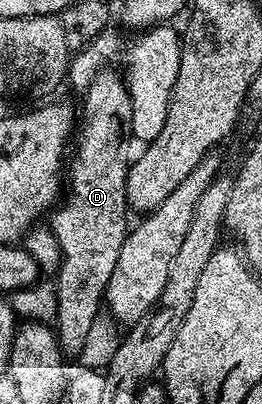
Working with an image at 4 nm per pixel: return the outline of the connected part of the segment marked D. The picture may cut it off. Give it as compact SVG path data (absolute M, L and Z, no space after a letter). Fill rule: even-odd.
M101 69L92 78L92 84L83 92L84 124L79 124L78 134L74 139L76 156L71 156L66 167L66 187L72 192L63 196L62 202L51 212L50 235L60 246L60 272L56 275L56 317L54 330L60 340L61 348L68 353L78 353L84 348L84 342L90 331L90 325L102 309L104 291L108 288L110 277L114 273L114 265L118 265L118 253L122 253L124 239L128 236L130 208L124 192L130 154L128 155L128 139L132 135L132 102L128 92L128 84L123 74L115 75L109 69Z

